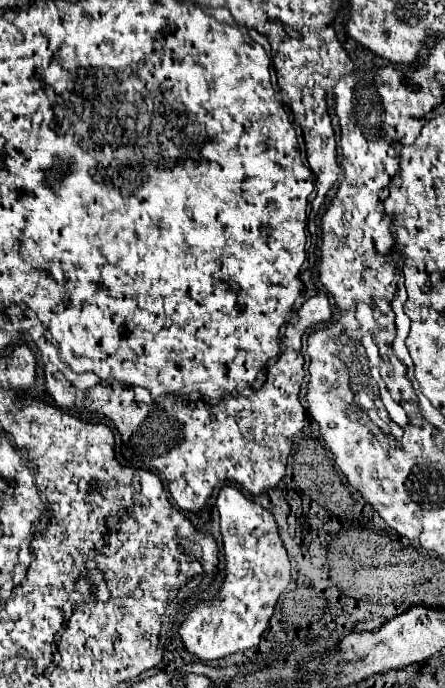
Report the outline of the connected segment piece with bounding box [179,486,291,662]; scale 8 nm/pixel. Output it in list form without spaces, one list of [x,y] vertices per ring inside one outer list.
[[[225,486],[217,496],[217,510],[221,514],[225,578],[219,592],[209,600],[201,600],[185,614],[185,620],[179,626],[185,650],[205,662],[255,648],[281,592],[291,580],[291,564],[277,534],[277,524],[265,508],[249,502],[239,488]]]

